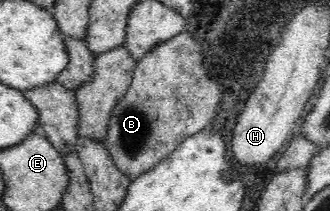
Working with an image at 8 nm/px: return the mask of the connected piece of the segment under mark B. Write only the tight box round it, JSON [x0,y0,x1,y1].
[105,29,223,179]

